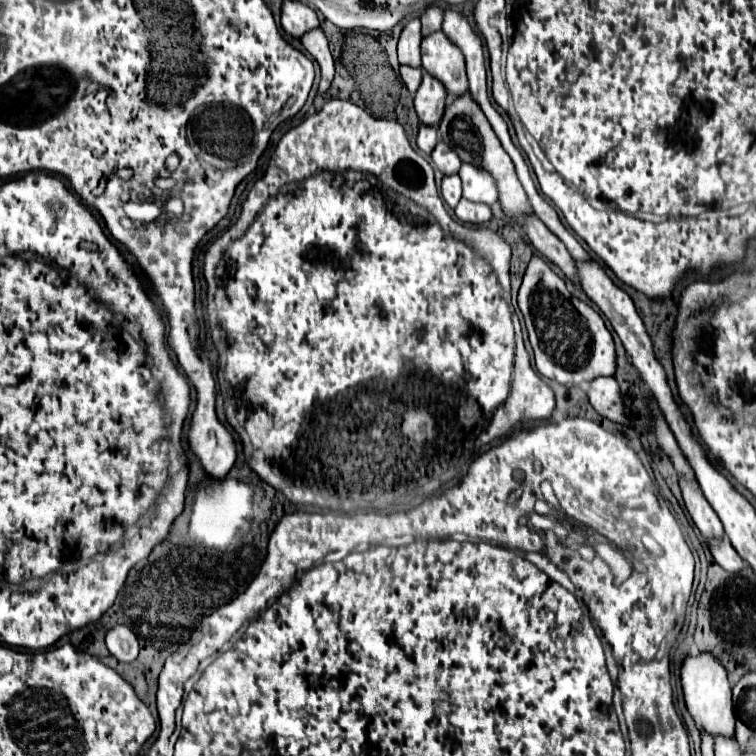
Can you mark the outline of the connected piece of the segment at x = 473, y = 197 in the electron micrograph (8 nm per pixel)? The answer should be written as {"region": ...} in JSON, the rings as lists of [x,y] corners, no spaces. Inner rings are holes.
{"region":[[[462,164],[460,168],[460,178],[462,178],[462,196],[470,202],[482,202],[492,206],[498,200],[498,190],[492,180],[492,176],[486,170],[480,170],[470,164]]]}

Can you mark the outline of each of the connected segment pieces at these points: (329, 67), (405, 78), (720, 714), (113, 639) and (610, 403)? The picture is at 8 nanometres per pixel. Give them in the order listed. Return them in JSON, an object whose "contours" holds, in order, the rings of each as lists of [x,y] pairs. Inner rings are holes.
{"contours":[[[[320,28],[310,30],[302,36],[302,46],[306,48],[306,52],[320,64],[322,70],[322,80],[320,80],[320,92],[324,94],[334,78],[334,60],[328,48],[328,40],[324,36],[324,32]]],[[[400,66],[400,76],[410,94],[414,94],[422,82],[422,68],[412,68],[412,66]]],[[[700,652],[700,654],[688,654],[682,660],[680,668],[680,680],[684,688],[684,700],[694,716],[694,720],[700,722],[700,726],[710,732],[712,736],[724,734],[724,736],[734,736],[734,704],[732,704],[732,690],[730,682],[726,678],[726,668],[714,654],[710,652]]],[[[114,626],[106,634],[106,646],[120,662],[134,662],[138,658],[138,638],[128,626]]],[[[596,378],[596,380],[592,380],[586,394],[588,394],[590,404],[594,406],[594,410],[600,416],[604,416],[612,422],[632,426],[632,420],[624,412],[624,400],[622,400],[622,394],[620,394],[620,386],[614,378]]]]}

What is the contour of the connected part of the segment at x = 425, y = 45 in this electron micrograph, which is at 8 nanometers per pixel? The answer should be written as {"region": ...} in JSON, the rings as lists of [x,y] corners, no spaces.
{"region":[[[434,32],[430,36],[426,36],[422,40],[422,68],[434,76],[436,80],[442,82],[442,86],[448,92],[448,102],[452,102],[454,98],[462,96],[468,92],[468,78],[466,78],[466,66],[464,66],[464,56],[462,52],[446,38],[444,32]]]}

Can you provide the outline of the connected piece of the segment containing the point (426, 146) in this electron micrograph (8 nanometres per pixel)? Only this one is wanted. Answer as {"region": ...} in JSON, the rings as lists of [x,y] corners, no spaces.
{"region":[[[420,126],[416,142],[418,142],[418,148],[422,152],[430,154],[434,150],[434,146],[438,144],[438,132],[436,132],[436,128],[432,128],[432,126]]]}

